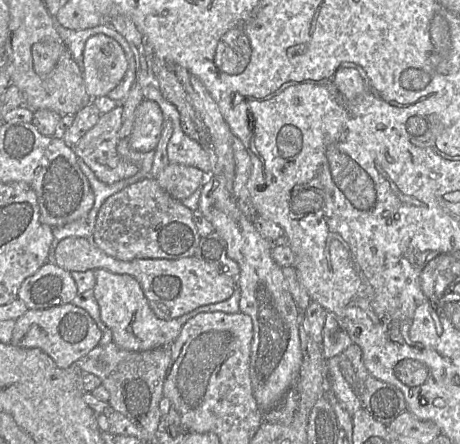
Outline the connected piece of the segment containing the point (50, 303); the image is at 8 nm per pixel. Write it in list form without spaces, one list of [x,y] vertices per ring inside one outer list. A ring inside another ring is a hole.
[[[46,262],[22,282],[18,298],[28,309],[47,309],[72,303],[77,294],[77,286],[70,272],[55,263]]]

